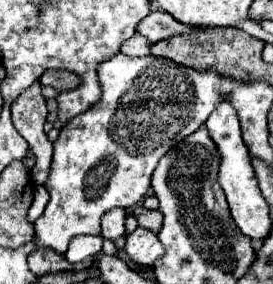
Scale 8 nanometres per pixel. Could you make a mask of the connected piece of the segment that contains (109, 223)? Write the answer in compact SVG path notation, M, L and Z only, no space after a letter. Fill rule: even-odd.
M112 208L104 212L102 216L102 236L108 240L116 240L124 236L124 220L126 220L126 210L124 208Z

